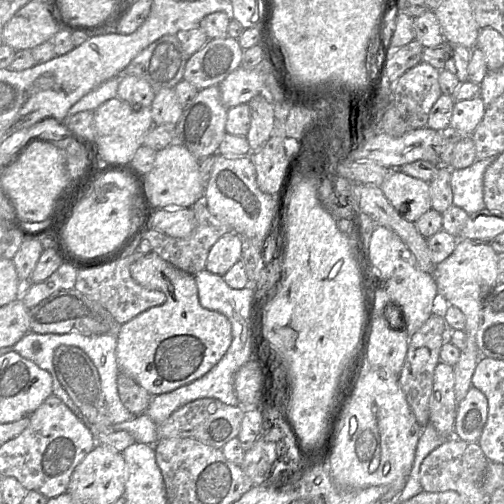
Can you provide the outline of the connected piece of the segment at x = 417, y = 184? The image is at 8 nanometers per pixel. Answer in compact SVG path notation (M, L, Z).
M399 169L391 170L380 188L398 213L409 222L415 223L432 208L429 183Z

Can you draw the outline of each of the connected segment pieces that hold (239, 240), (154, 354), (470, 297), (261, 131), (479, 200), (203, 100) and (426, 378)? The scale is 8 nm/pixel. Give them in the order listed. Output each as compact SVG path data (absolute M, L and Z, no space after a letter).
M236 232L221 236L210 248L205 268L223 276L239 259L246 240Z
M151 251L133 262L130 274L141 286L164 292L166 300L162 305L152 307L117 327L116 354L120 372L132 377L153 396L173 391L202 377L219 362L232 342L228 318L202 307L194 275L175 267L155 252Z
M458 239L451 255L434 267L433 276L437 284L438 293L450 305L458 307L466 317L464 329L466 346L460 351L459 360L454 366L454 389L457 407L458 403L465 398L468 390L472 387L472 376L480 361L477 332L481 325L484 300L497 285L498 254L494 251L490 243L470 239Z
M262 94L254 96L249 102L250 127L247 135L251 152L257 151L271 136L274 127L274 108Z
M495 158L476 160L467 168L451 169L450 183L453 192L453 205L462 208L468 214L485 208L483 176Z
M218 85L199 90L192 102L184 107L184 111L175 126L175 141L185 146L198 160L215 155L226 130L227 108L221 101Z
M432 313L418 331L410 336L405 361L398 375L400 388L421 428L429 422L429 397L433 388L434 370L440 362L442 334L446 327L444 317Z

